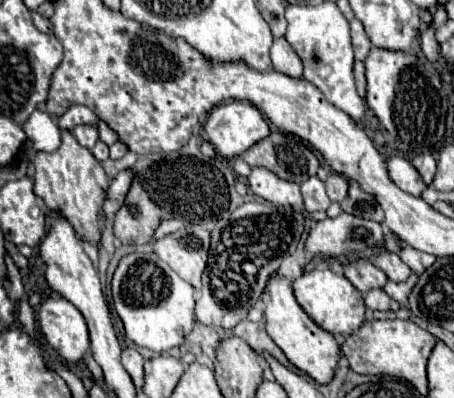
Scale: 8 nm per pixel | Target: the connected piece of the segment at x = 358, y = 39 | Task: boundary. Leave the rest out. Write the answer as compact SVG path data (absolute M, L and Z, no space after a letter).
M354 17L348 21L350 23L350 33L352 33L352 47L354 47L354 55L358 61L364 61L372 49L372 43L368 41L362 23Z

